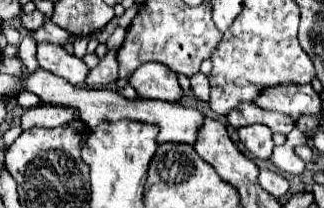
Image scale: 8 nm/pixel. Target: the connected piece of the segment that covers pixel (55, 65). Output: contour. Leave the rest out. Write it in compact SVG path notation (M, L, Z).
M47 41L37 43L37 61L45 71L51 71L77 87L83 85L89 75L89 69L81 59L69 55L61 45L53 45Z

